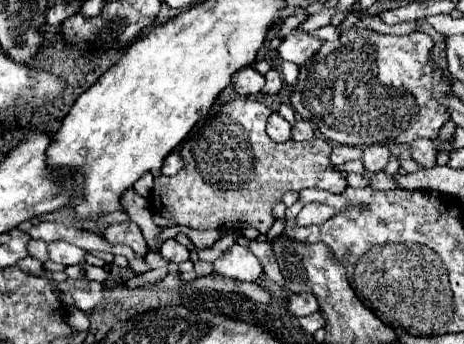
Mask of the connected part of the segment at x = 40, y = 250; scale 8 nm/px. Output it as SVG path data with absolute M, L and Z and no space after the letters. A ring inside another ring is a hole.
M32 239L32 241L28 243L28 253L30 253L30 257L34 257L34 259L48 261L48 245L46 245L44 241L40 241L40 239Z

